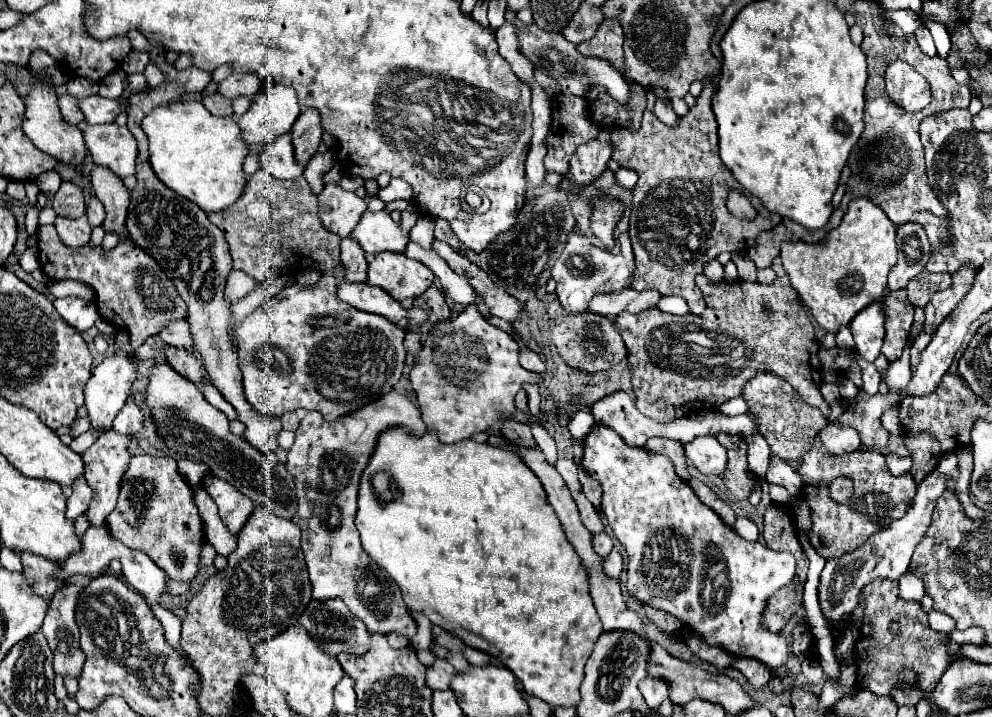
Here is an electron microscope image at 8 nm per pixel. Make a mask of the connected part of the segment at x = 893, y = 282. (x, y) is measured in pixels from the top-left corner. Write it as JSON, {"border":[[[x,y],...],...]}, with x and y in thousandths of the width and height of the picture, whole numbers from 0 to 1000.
{"border":[[[924,310],[904,315],[904,349],[906,363],[896,379],[896,404],[912,402],[914,393],[932,374],[939,357],[932,318]]]}

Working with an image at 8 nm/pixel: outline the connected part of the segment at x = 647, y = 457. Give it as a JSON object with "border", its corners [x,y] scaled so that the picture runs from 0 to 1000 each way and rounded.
{"border":[[[600,591],[592,605],[586,653],[608,681],[606,711],[622,753],[632,767],[632,823],[642,831],[642,837],[682,859],[697,881],[721,901],[729,901],[741,915],[763,918],[775,932],[789,929],[795,921],[797,907],[793,890],[775,881],[769,870],[773,837],[801,803],[801,778],[795,770],[781,770],[765,756],[749,753],[721,711],[703,695],[691,669],[682,664],[678,644],[672,636],[634,622],[614,594]]]}

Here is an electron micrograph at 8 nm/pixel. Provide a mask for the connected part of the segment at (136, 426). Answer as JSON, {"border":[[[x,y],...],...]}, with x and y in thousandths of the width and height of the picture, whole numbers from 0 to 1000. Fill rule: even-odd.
{"border":[[[130,558],[114,586],[114,597],[120,605],[140,605],[140,600],[144,597],[144,586],[146,586],[144,572],[134,558]]]}

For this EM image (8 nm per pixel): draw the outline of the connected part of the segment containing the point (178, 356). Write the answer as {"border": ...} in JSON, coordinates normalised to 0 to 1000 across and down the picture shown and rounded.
{"border":[[[168,483],[166,497],[168,497],[168,505],[172,508],[172,513],[176,513],[176,519],[180,519],[184,527],[189,527],[195,536],[205,538],[205,530],[207,530],[205,510],[201,508],[201,502],[193,491],[189,491],[184,485]]]}

